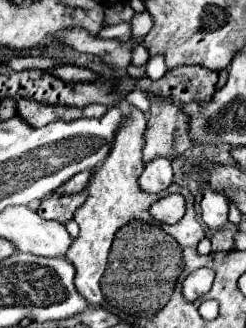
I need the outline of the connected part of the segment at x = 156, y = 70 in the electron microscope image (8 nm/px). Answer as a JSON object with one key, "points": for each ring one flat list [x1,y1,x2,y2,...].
{"points":[[154,55,148,59,146,63,146,73,150,79,160,79,166,73,166,65,164,65,164,57,162,55]]}

